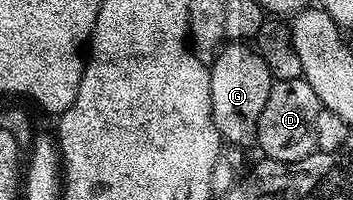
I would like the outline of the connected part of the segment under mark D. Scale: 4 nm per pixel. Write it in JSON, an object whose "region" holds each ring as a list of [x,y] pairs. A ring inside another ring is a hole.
{"region":[[[303,78],[293,81],[281,81],[280,79],[272,82],[269,89],[269,98],[265,100],[265,109],[261,109],[261,117],[257,121],[257,147],[263,150],[262,154],[273,161],[282,163],[296,163],[305,157],[314,155],[317,148],[315,145],[315,126],[317,117],[321,110],[321,104],[317,93],[313,93],[313,85],[309,85]]]}

